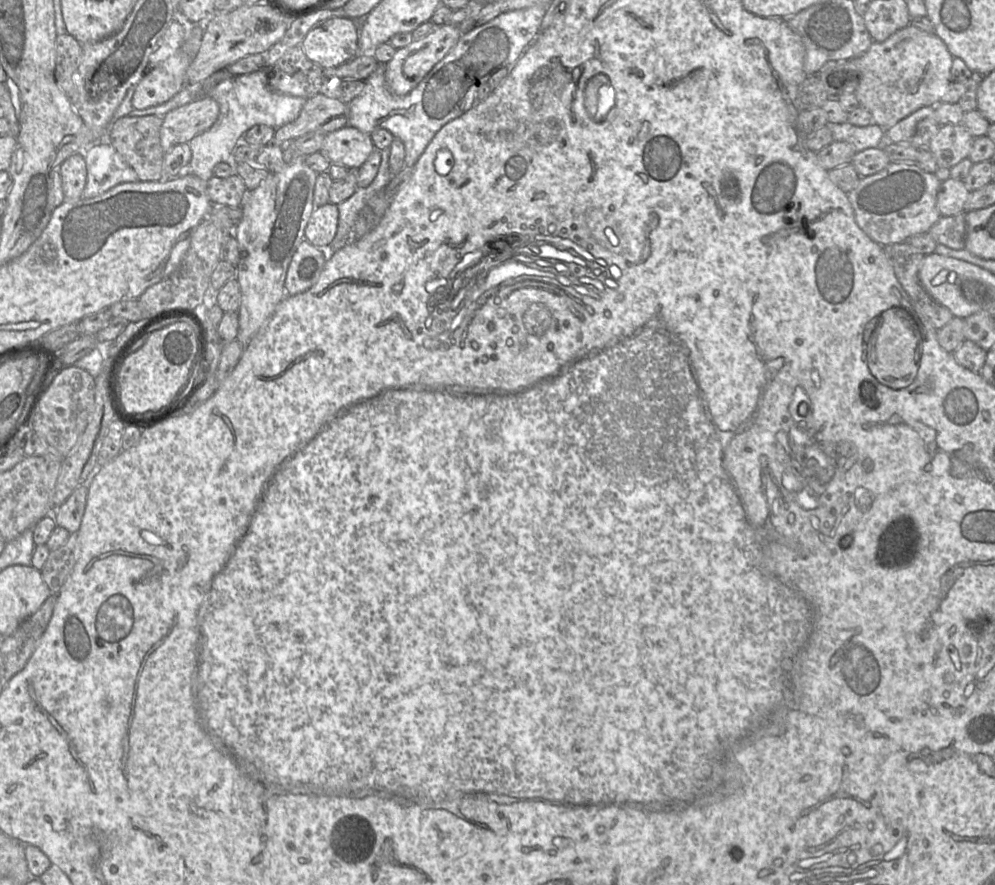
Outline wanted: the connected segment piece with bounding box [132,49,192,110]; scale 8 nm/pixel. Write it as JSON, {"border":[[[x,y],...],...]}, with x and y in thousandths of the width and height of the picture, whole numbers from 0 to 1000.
{"border":[[[181,55],[145,84],[134,106],[134,122],[144,124],[174,111],[187,96],[187,81],[192,69]]]}

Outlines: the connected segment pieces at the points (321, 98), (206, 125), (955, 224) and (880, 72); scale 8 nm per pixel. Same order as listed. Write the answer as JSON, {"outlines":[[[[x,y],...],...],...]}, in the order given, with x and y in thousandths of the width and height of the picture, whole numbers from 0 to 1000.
{"outlines":[[[[321,105],[308,113],[295,137],[277,146],[271,163],[284,165],[312,149],[341,147],[349,141],[350,128],[350,118]]],[[[203,108],[167,128],[161,147],[165,173],[176,164],[190,162],[196,154],[209,147],[218,137],[220,127],[220,119],[214,111]]],[[[970,241],[946,245],[932,263],[934,263],[943,276],[950,277],[959,282],[970,281]]],[[[914,27],[887,47],[878,46],[868,61],[859,66],[863,66],[864,90],[858,103],[863,116],[862,121],[869,122],[875,128],[877,140],[892,146],[927,121],[940,121],[943,116],[947,116],[945,113],[955,94],[959,64],[940,37],[932,37]]]]}

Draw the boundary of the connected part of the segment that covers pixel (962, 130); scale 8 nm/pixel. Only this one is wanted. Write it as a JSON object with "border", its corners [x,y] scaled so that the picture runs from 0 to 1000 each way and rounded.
{"border":[[[966,140],[946,141],[932,167],[940,176],[944,190],[956,190],[974,177],[979,154]]]}

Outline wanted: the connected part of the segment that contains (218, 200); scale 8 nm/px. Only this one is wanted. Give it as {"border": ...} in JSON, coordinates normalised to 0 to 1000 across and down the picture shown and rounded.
{"border":[[[235,195],[228,201],[213,199],[206,206],[207,217],[214,233],[239,235],[248,212],[244,203]]]}

